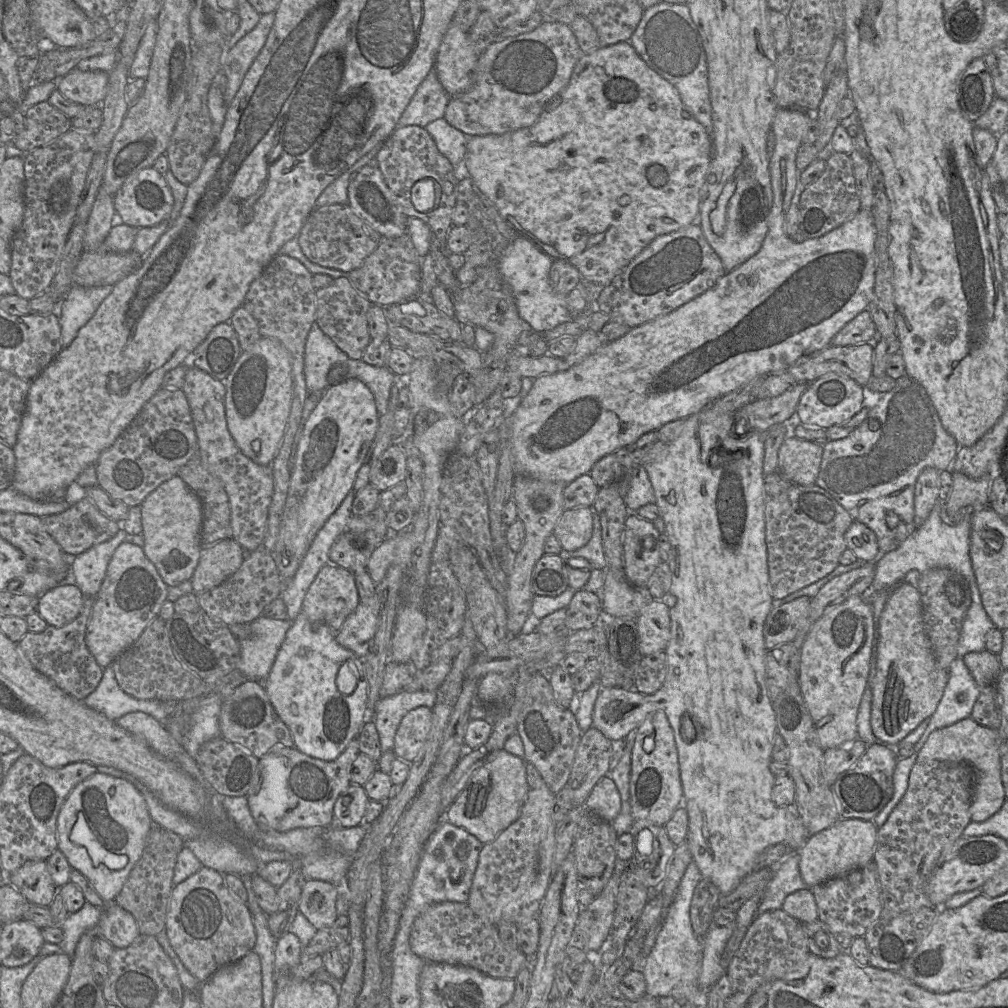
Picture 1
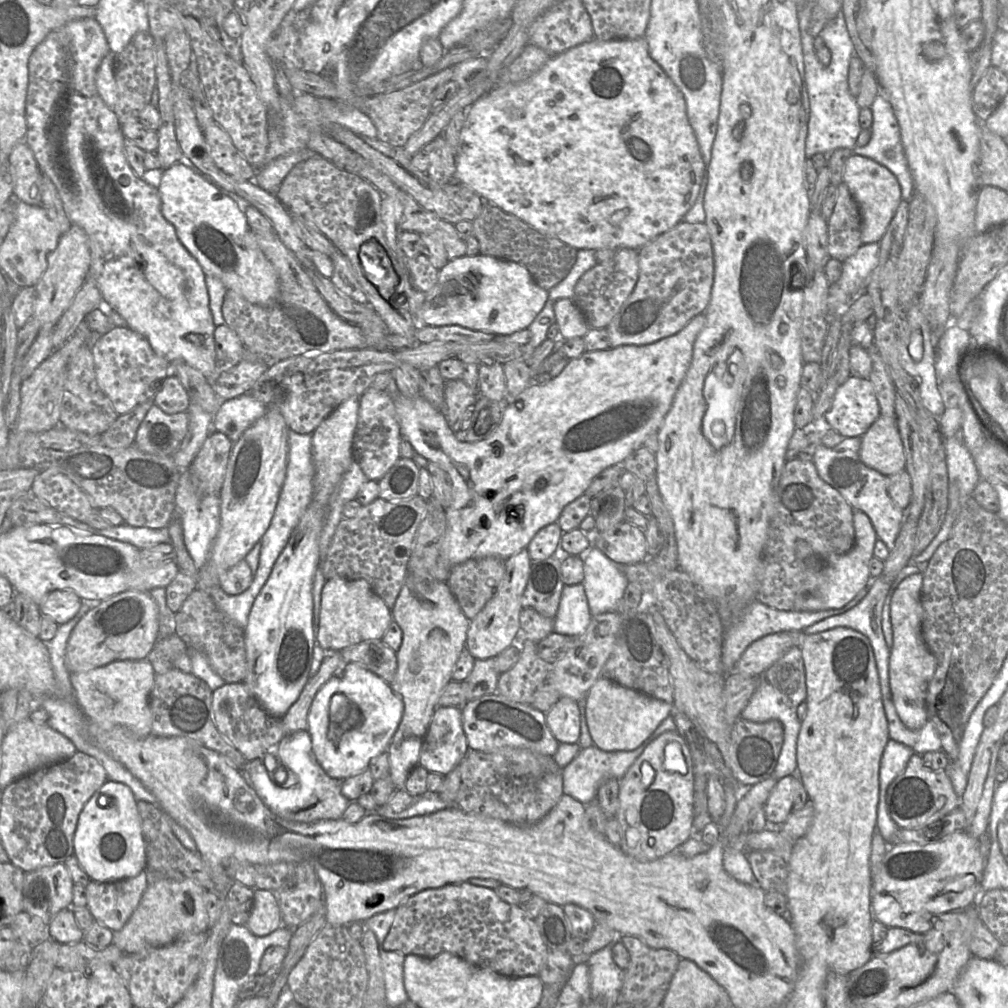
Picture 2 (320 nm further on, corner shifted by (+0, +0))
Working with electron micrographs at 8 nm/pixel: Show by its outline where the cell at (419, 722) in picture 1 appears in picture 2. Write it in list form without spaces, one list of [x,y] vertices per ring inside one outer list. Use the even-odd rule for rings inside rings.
[[[437,706],[424,736],[418,764],[428,772],[447,775],[469,751],[461,708]]]

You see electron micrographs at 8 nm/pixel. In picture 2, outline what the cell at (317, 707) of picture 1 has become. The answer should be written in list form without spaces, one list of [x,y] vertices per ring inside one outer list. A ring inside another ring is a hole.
[[[343,663],[318,690],[308,713],[306,730],[318,764],[329,777],[342,781],[367,770],[373,757],[387,751],[401,721],[403,708],[402,700],[389,683],[357,663]],[[349,704],[360,708],[363,722],[360,727],[344,730]],[[339,713],[343,714],[342,728],[336,719]]]

